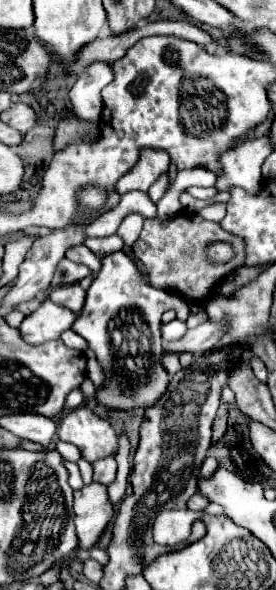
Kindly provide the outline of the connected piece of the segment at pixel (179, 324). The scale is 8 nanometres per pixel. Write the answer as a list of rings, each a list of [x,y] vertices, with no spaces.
[[[175,318],[173,322],[169,322],[169,324],[165,324],[165,326],[163,326],[163,340],[165,340],[165,342],[179,340],[185,332],[187,332],[187,324],[185,324],[183,320]]]

